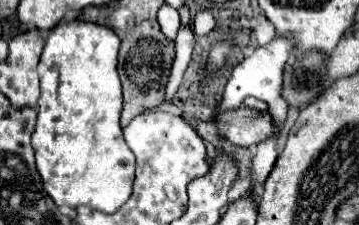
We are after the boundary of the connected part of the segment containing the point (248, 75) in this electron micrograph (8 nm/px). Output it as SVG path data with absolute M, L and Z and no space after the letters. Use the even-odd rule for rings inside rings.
M273 38L273 42L265 48L257 48L253 50L231 74L227 86L225 86L225 92L223 92L223 100L219 104L219 108L215 110L213 116L217 116L219 112L225 112L225 110L231 110L231 108L237 108L243 104L243 100L247 96L255 96L255 98L261 98L263 102L267 104L279 104L279 114L285 114L285 122L287 122L287 112L289 112L289 102L283 98L283 70L285 70L285 64L289 60L289 54L293 50L293 40L289 38Z

